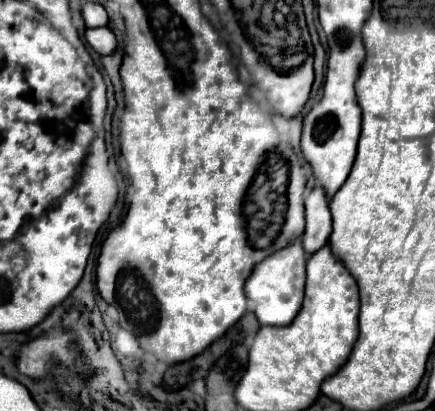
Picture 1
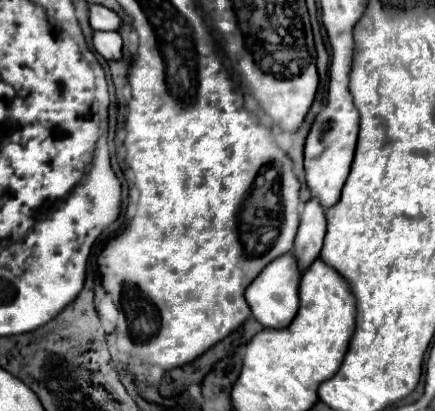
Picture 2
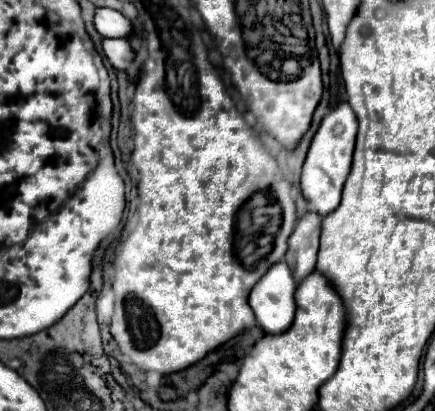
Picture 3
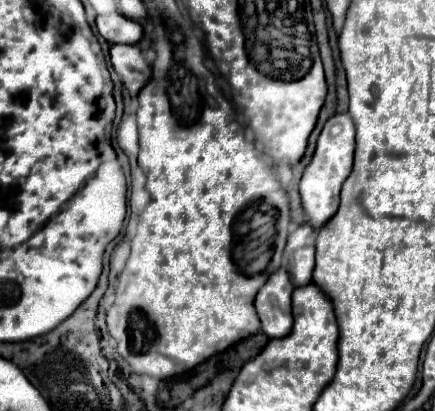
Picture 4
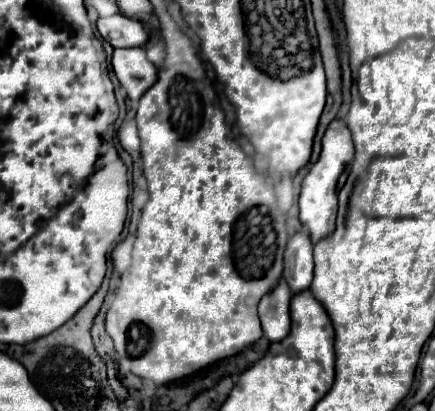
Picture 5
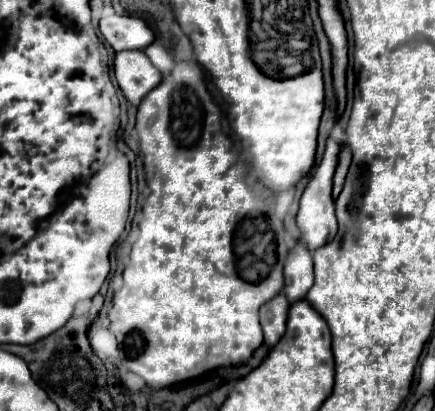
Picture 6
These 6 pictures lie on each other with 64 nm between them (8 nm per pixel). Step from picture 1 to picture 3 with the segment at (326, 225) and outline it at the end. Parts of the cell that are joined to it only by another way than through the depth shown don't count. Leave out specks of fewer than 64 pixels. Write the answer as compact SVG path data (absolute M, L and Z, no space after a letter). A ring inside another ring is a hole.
M306 210L300 216L296 230L288 240L290 248L284 258L294 260L292 272L298 282L316 268L316 256L318 256L318 248L320 248L320 224L322 224L320 216L312 210Z

